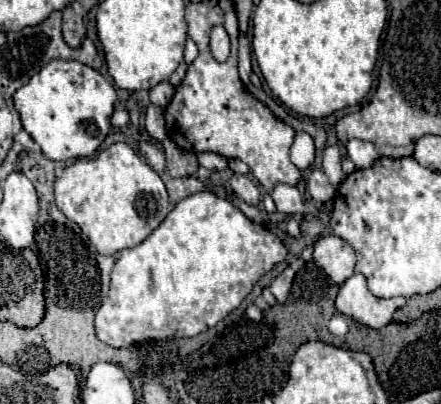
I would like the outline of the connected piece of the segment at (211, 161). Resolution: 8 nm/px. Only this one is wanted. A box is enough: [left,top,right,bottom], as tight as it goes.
[198,153,228,171]

